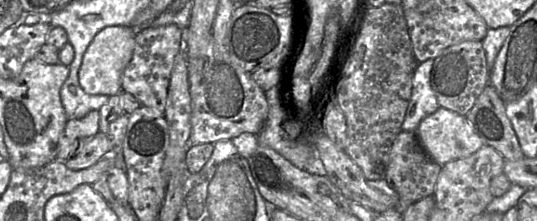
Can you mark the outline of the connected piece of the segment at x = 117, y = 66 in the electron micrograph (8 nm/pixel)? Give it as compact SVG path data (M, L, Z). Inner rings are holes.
M109 26L94 37L79 70L79 83L87 94L111 97L122 91L122 75L133 57L137 32L131 26Z

